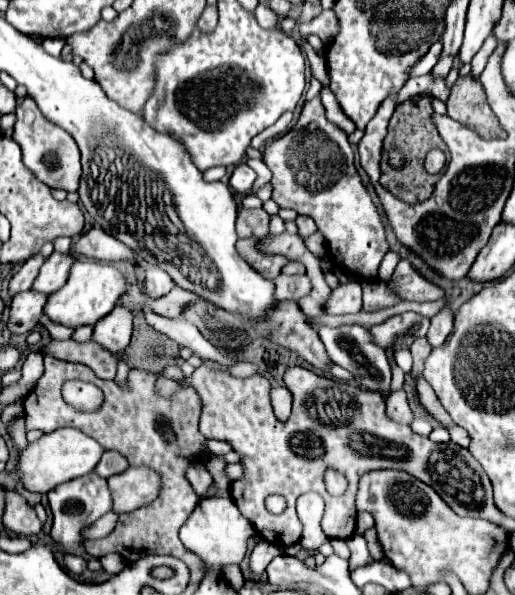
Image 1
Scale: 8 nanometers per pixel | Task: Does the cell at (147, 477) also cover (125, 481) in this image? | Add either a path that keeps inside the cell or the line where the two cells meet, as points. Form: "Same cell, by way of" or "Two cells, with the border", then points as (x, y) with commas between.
Same cell, by way of (136, 477)

